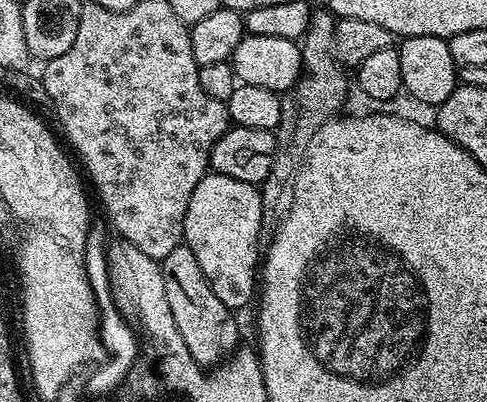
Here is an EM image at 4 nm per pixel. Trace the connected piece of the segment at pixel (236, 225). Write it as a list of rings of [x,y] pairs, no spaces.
[[[216,172],[203,176],[189,198],[189,210],[185,210],[183,243],[197,258],[201,274],[213,286],[213,294],[232,310],[240,310],[257,296],[257,269],[261,264],[259,231],[263,228],[265,205],[256,185],[237,182],[237,178],[222,176]]]

